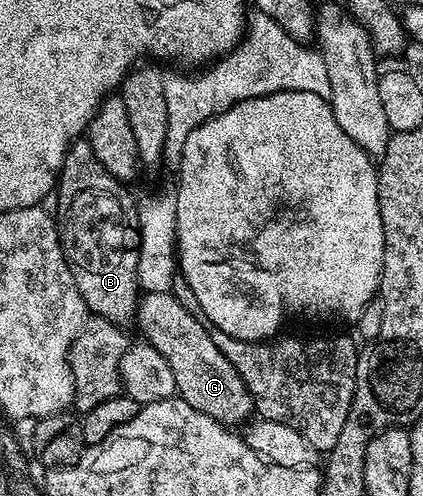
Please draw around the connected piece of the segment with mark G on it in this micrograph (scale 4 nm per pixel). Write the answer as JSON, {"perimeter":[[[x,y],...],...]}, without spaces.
{"perimeter":[[[144,291],[136,305],[134,323],[140,326],[144,334],[141,335],[143,342],[154,345],[154,349],[166,357],[170,370],[174,372],[176,395],[179,398],[225,425],[244,425],[253,418],[252,394],[248,392],[240,374],[230,365],[230,361],[226,361],[222,349],[214,345],[212,331],[193,312],[186,310],[171,291]]]}

